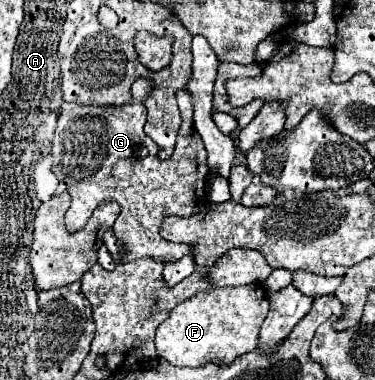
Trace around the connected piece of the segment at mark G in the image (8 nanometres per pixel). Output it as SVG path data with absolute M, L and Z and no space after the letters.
M138 77L130 91L134 95L132 103L126 103L122 107L64 103L52 141L52 171L60 181L66 183L72 197L72 205L66 211L66 229L70 233L82 229L96 209L96 203L102 203L104 199L118 201L122 211L116 219L116 237L124 249L120 255L122 263L134 261L138 257L178 261L184 255L190 255L190 245L164 241L164 237L160 235L160 223L166 215L192 217L200 213L202 207L208 203L206 147L202 137L194 129L192 95L186 93L186 89L176 93L178 107L184 109L180 109L182 127L178 133L174 155L160 161L156 157L156 147L152 147L152 139L148 139L144 133L144 99L146 93L152 89L148 81L150 79L146 77Z

